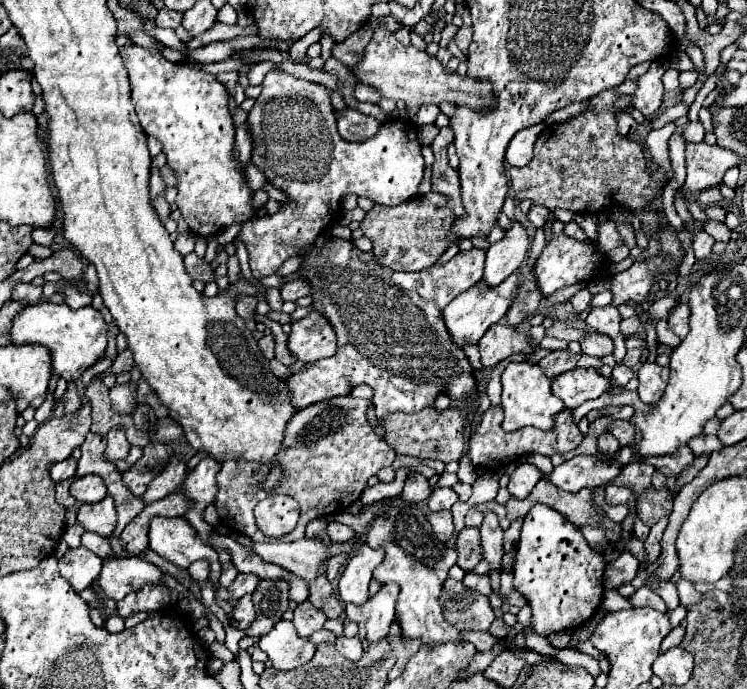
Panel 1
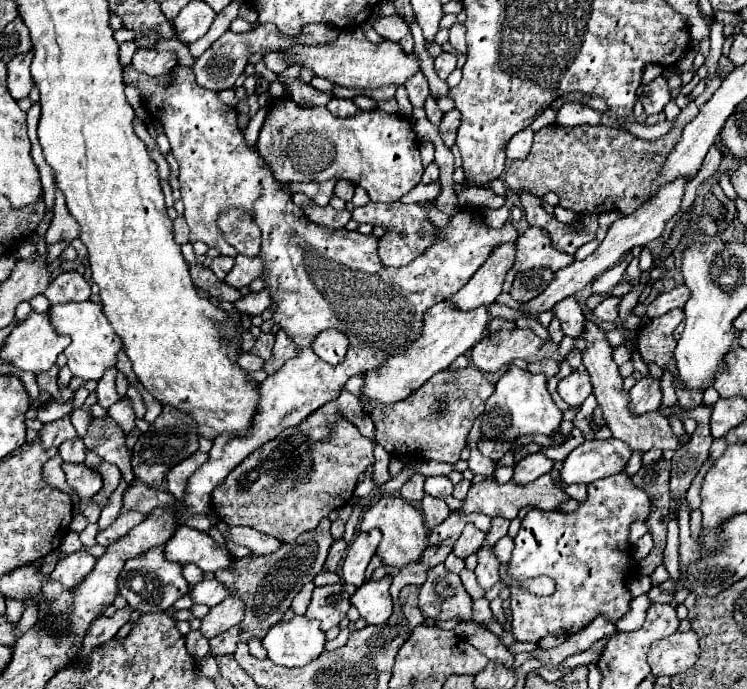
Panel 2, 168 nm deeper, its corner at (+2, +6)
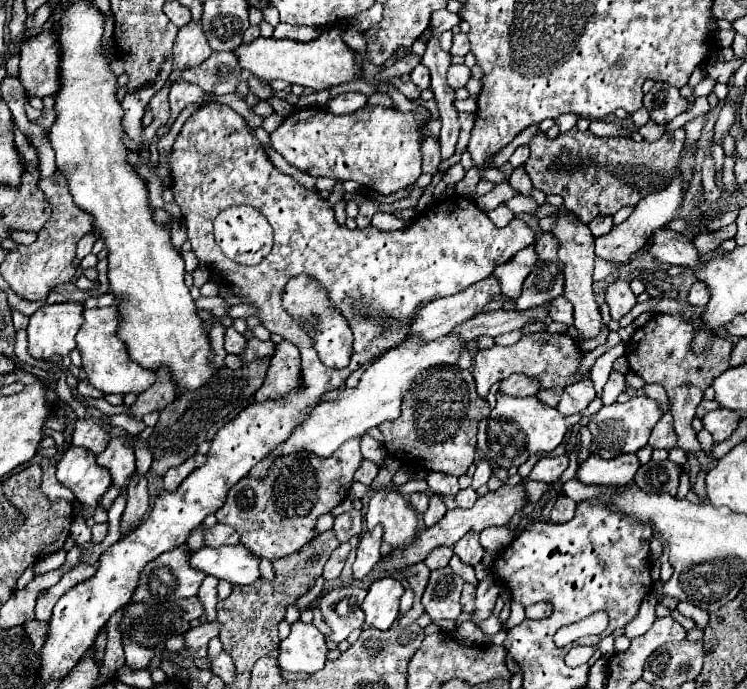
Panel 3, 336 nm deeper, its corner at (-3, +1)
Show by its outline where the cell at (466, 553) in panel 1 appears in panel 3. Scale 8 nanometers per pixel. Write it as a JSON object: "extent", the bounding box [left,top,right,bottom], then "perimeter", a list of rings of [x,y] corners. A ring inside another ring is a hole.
{"extent":[454,533,484,565],"perimeter":[[[466,533],[466,537],[462,537],[460,541],[456,541],[454,545],[454,553],[468,565],[476,565],[482,561],[484,557],[484,549],[478,541],[478,533]]]}

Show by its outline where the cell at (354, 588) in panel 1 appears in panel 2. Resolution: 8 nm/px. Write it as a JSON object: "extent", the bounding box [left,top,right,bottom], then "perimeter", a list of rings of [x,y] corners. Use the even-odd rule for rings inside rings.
{"extent":[343,528,381,588],"perimeter":[[[375,528],[371,532],[359,532],[353,544],[347,550],[343,562],[343,580],[345,584],[353,584],[359,588],[365,582],[365,568],[369,560],[375,556],[375,550],[381,542],[381,532]]]}

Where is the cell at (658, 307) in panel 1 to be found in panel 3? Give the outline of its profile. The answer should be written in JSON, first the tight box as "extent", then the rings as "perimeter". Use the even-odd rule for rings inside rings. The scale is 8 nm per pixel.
{"extent":[688,281,710,307],"perimeter":[[[700,281],[694,283],[692,289],[690,289],[690,295],[688,295],[688,301],[690,301],[690,305],[700,305],[700,307],[704,307],[704,305],[710,301],[710,291],[708,291],[708,287],[702,285]]]}

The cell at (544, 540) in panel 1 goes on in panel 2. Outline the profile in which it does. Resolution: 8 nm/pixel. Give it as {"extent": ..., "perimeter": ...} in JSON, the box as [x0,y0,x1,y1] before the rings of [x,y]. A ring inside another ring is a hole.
{"extent":[507,474,651,642],"perimeter":[[[615,474],[605,480],[597,480],[588,485],[588,496],[585,502],[581,502],[577,512],[545,512],[531,508],[527,516],[521,520],[521,530],[515,538],[513,556],[507,564],[507,572],[511,576],[511,612],[513,612],[513,636],[521,642],[537,642],[541,636],[547,634],[565,634],[571,636],[585,628],[593,618],[599,614],[605,614],[609,620],[619,620],[629,610],[631,594],[627,590],[625,564],[629,564],[629,524],[633,520],[645,520],[649,514],[651,502],[649,496],[637,488],[627,474]],[[537,576],[551,576],[557,582],[557,588],[551,596],[535,596],[529,590],[521,586],[521,582]]]}

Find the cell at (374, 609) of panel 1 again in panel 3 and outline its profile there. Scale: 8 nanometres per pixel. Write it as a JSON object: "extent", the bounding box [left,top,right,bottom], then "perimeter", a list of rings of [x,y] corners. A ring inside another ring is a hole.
{"extent":[362,577,404,631],"perimeter":[[[384,577],[374,581],[362,603],[362,609],[366,613],[366,623],[380,631],[390,629],[398,617],[402,593],[404,593],[404,587],[394,577]]]}

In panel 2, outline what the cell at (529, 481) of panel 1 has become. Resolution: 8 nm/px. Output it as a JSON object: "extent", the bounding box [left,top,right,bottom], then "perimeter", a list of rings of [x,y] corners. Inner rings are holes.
{"extent":[513,454,553,484],"perimeter":[[[529,454],[523,460],[519,460],[515,464],[515,472],[513,472],[513,482],[515,484],[529,484],[533,480],[537,480],[539,476],[547,474],[553,466],[553,460],[545,458],[543,454]]]}

